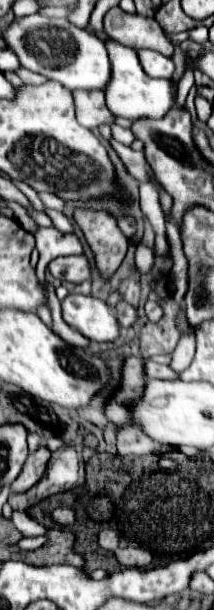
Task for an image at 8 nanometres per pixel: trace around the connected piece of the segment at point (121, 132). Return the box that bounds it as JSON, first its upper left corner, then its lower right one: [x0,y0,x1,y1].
[111,125,135,145]

